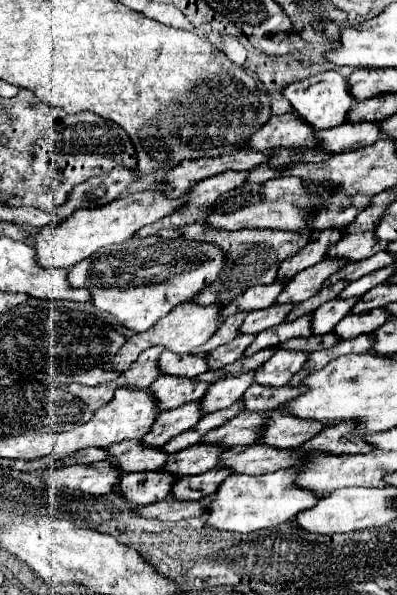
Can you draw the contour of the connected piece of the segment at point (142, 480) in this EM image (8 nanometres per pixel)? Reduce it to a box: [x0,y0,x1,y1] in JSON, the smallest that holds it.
[117,471,175,505]

